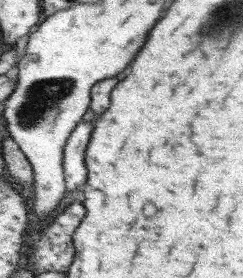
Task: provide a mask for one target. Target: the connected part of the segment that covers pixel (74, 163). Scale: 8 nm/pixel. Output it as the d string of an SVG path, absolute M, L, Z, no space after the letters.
M82 121L71 134L65 146L64 168L67 176L67 190L72 191L88 180L86 170L86 148L94 132L94 122Z

